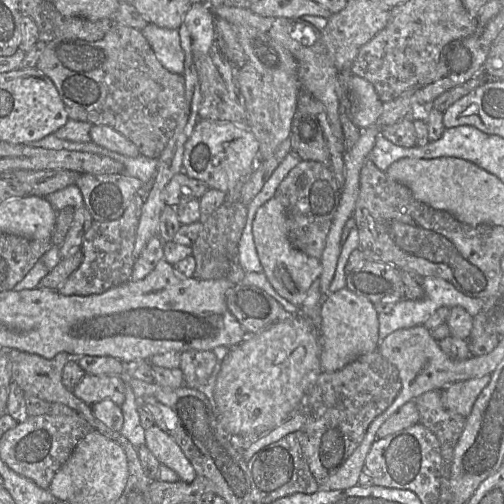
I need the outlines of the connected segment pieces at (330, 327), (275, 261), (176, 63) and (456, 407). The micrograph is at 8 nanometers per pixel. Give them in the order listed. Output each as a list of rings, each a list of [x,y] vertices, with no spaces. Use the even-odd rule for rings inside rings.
[[[344,287],[328,293],[320,308],[320,363],[322,371],[334,372],[344,368],[356,358],[378,349],[379,321],[374,303]]]
[[[275,197],[257,210],[252,224],[252,232],[257,255],[268,281],[276,292],[294,304],[300,313],[309,287],[322,274],[321,260],[308,256],[291,244],[288,237],[285,207]]]
[[[146,25],[141,32],[163,67],[176,74],[184,73],[185,54],[176,29]]]
[[[491,375],[452,383],[441,389],[442,404],[448,410],[468,417],[482,390],[489,384]]]

